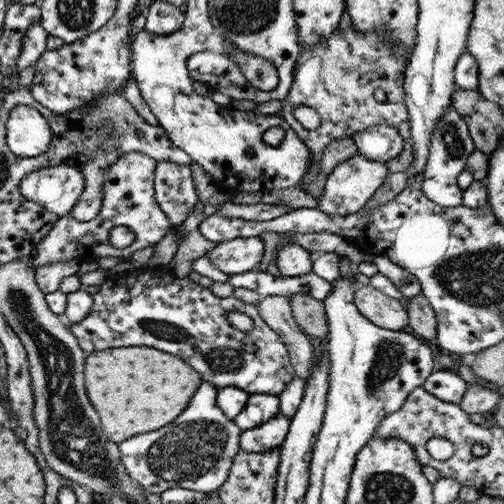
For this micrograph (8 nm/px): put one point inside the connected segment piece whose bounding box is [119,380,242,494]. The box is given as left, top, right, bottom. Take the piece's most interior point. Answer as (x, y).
(197, 452)

